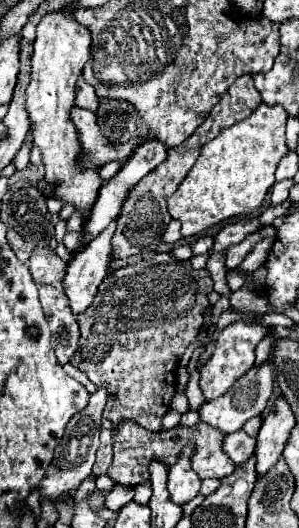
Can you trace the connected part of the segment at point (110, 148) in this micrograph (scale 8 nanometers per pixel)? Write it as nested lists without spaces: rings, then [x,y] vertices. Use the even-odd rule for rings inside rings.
[[[74,108],[70,116],[72,116],[72,122],[80,134],[82,156],[78,156],[78,162],[82,168],[100,168],[114,160],[122,162],[142,142],[142,138],[132,138],[126,144],[120,144],[120,148],[118,148],[118,144],[112,144],[108,138],[104,138],[100,134],[96,114],[82,110],[82,108]]]

